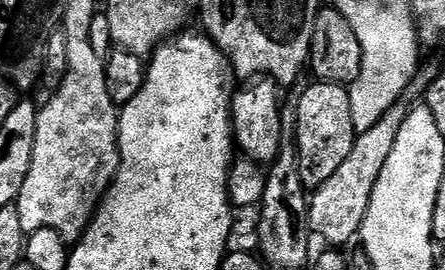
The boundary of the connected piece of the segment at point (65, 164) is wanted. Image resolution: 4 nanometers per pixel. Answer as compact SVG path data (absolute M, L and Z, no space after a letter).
M62 87L56 92L56 96L51 100L51 105L44 112L42 109L41 115L38 117L35 130L35 160L31 163L31 172L23 183L23 189L19 195L17 207L21 214L21 226L28 234L41 230L42 228L52 228L63 233L68 238L79 238L87 231L91 221L95 219L95 214L98 212L104 196L107 195L107 189L115 183L115 177L119 174L121 163L119 154L119 113L121 108L114 96L99 96L99 92L79 92L79 96L75 96L75 88Z

